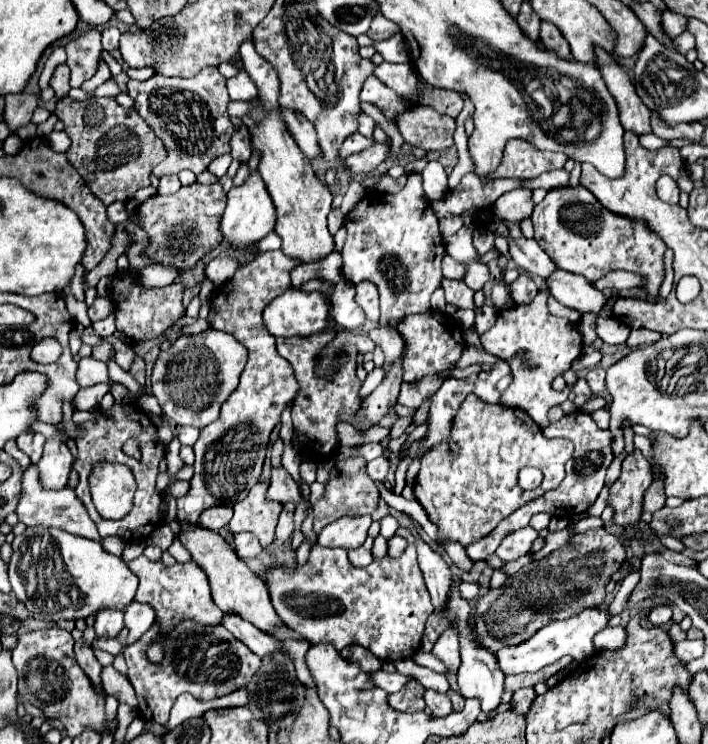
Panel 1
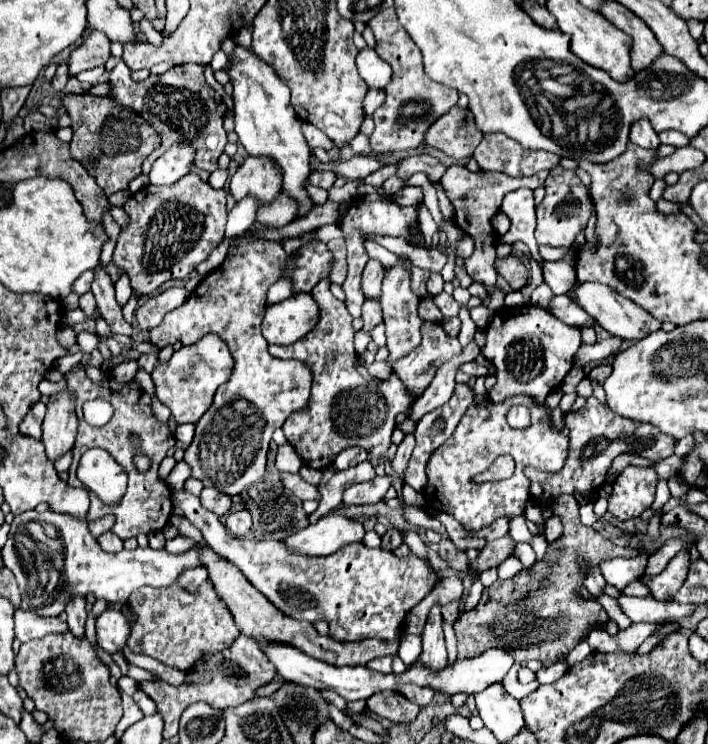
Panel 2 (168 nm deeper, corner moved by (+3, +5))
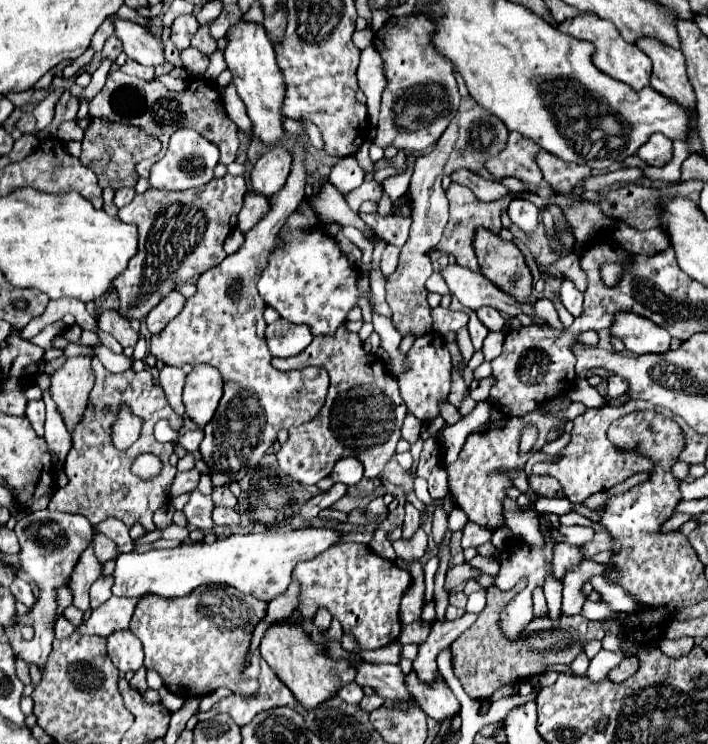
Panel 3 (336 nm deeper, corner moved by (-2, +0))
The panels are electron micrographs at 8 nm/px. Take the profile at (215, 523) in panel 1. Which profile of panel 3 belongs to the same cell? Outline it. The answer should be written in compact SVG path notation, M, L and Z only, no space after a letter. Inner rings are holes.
M216 487L212 491L212 501L214 505L220 505L220 507L236 507L236 497L230 493L228 487Z

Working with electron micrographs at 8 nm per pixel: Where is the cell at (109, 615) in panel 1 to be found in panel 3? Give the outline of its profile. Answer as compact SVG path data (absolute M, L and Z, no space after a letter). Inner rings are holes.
M120 629L110 633L108 637L108 657L122 671L138 671L144 661L144 653L140 647L140 639L132 635L128 629Z

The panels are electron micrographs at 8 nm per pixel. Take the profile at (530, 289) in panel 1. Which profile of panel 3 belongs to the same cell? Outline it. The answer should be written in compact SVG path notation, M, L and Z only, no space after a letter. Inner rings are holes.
M478 229L474 251L482 275L488 277L494 285L516 299L526 299L530 295L532 275L524 261L524 255L514 243L506 243L498 235L486 229Z

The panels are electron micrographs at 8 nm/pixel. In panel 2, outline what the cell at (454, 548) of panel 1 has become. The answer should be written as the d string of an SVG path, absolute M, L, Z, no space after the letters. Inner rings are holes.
M407 506L407 508L403 508L403 518L405 518L407 522L415 524L415 526L431 528L431 530L439 532L441 536L447 536L447 530L443 530L443 524L441 524L437 518L429 516L423 508L411 508L411 506Z

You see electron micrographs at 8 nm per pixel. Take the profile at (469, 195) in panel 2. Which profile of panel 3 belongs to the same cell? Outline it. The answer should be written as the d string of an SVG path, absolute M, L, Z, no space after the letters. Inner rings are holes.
M452 183L446 191L448 195L448 201L450 201L450 219L446 223L446 229L444 229L444 235L440 239L440 243L436 245L436 249L442 249L442 251L448 251L456 257L456 261L462 265L462 267L468 267L470 271L474 273L480 273L480 267L476 263L476 253L474 253L474 247L472 247L472 235L476 233L478 227L484 227L488 231L492 231L494 235L500 235L500 229L502 229L502 223L500 223L500 217L502 213L506 211L506 207L510 205L510 201L514 199L514 193L498 199L498 201L490 201L490 203L484 203L484 201L478 201L476 195L468 189L468 187L462 187L458 183Z

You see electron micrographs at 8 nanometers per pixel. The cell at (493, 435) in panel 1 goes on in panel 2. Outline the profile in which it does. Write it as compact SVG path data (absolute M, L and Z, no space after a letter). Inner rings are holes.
M509 396L507 400L495 404L485 400L481 406L471 406L467 414L461 418L459 426L451 434L451 438L435 450L431 462L427 464L429 484L423 490L427 506L447 512L457 518L467 530L479 530L489 526L497 518L515 518L523 516L525 504L529 500L529 480L523 474L527 466L555 472L563 466L567 458L569 438L553 428L547 404L539 404L529 396ZM515 404L525 404L531 410L531 426L525 430L515 430L507 424L507 412ZM511 454L515 460L515 474L509 480L493 482L493 484L477 484L475 476L485 472L491 462L501 456Z

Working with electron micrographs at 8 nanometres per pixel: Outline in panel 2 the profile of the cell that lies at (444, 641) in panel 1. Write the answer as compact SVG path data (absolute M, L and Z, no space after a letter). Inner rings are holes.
M455 600L455 602L447 604L447 606L443 606L443 610L441 610L443 612L443 620L453 624L459 618L459 608L461 608L461 600Z

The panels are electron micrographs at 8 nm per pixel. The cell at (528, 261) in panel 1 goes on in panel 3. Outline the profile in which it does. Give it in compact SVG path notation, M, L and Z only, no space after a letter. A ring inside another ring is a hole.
M562 279L560 297L562 297L564 307L566 307L574 317L578 317L578 315L582 313L582 293L576 289L576 285L574 285L570 279Z

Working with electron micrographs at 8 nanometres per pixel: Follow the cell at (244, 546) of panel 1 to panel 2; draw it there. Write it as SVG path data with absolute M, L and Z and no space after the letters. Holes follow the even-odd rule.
M239 510L239 512L231 512L225 520L225 526L231 534L235 536L245 536L251 530L251 514L247 510Z

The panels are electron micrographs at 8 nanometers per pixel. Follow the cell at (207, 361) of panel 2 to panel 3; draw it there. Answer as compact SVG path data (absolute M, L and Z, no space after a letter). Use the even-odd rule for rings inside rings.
M202 363L194 365L186 375L184 385L184 407L186 415L196 423L198 429L212 419L218 401L222 397L222 375L216 367Z

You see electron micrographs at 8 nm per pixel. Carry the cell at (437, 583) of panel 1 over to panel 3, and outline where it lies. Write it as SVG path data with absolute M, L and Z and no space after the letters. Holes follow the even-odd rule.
M410 671L406 675L406 683L410 689L410 695L416 699L420 709L432 717L434 721L442 721L446 717L454 717L460 711L460 703L454 697L452 689L448 687L446 679L438 673L434 683L420 683L416 679L416 671Z

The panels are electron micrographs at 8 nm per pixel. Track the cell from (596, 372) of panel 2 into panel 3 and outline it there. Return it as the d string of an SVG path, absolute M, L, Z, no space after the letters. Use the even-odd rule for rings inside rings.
M610 375L608 377L608 395L612 397L612 399L616 399L620 393L624 393L628 389L628 383L622 379L622 377L618 377L618 375Z

